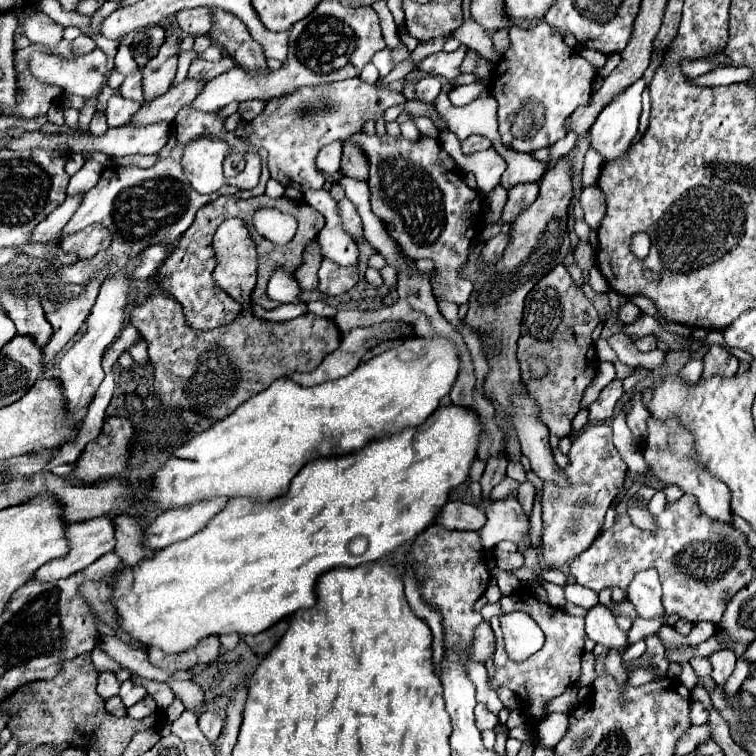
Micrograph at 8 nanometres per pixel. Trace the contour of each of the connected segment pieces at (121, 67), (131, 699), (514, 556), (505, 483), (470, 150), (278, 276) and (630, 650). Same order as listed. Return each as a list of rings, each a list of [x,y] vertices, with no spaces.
[[[121,44],[119,50],[117,50],[115,70],[121,72],[121,74],[125,74],[125,76],[131,76],[131,74],[139,72],[139,66],[135,64],[135,60],[133,60],[133,56],[131,56],[131,52],[129,52],[129,48],[125,44]]]
[[[129,678],[129,680],[125,680],[125,682],[121,684],[119,696],[121,696],[123,704],[129,708],[129,706],[133,706],[135,702],[139,702],[141,698],[147,696],[147,688],[145,688],[145,686],[139,686],[139,684],[133,684],[133,680]]]
[[[495,552],[495,562],[501,570],[517,570],[523,566],[523,556],[519,552]]]
[[[505,476],[493,490],[491,490],[491,500],[503,500],[505,496],[509,496],[511,492],[515,492],[519,486],[519,482],[515,482],[513,478]]]
[[[469,136],[467,140],[461,142],[461,150],[463,150],[463,154],[467,156],[482,150],[489,150],[489,148],[491,148],[491,140],[487,140],[487,138],[483,138],[483,136]]]
[[[277,270],[271,280],[269,280],[269,286],[267,286],[267,294],[271,300],[277,300],[277,302],[291,302],[291,304],[297,304],[299,302],[299,294],[301,294],[301,288],[297,284],[297,280],[283,272],[283,270]]]
[[[644,640],[630,645],[627,647],[626,651],[623,653],[622,658],[624,662],[630,662],[634,659],[639,658],[646,650],[646,643]]]

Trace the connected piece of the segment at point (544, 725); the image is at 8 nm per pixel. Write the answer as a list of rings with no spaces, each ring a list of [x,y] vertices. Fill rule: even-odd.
[[[551,713],[545,718],[545,722],[541,722],[537,726],[537,740],[535,740],[535,744],[555,746],[565,736],[567,728],[569,728],[569,718],[565,716],[565,713]]]

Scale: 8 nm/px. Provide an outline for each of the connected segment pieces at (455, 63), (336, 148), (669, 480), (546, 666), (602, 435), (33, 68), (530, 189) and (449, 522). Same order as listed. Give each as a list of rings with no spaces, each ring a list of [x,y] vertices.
[[[462,44],[456,51],[446,53],[440,51],[425,58],[418,66],[417,70],[435,74],[445,78],[449,84],[461,74],[460,65],[465,58],[468,48]]]
[[[333,142],[333,144],[327,144],[325,148],[321,148],[321,152],[317,154],[317,168],[323,172],[323,174],[337,174],[339,172],[339,162],[341,162],[341,142]]]
[[[649,418],[649,438],[643,446],[643,456],[645,456],[651,472],[645,474],[645,484],[653,486],[657,490],[661,490],[667,484],[677,484],[685,494],[697,496],[699,508],[707,518],[711,518],[715,522],[731,524],[729,488],[721,480],[715,480],[703,466],[699,466],[693,460],[691,452],[693,452],[693,436],[675,418],[667,420],[667,422]]]
[[[517,590],[509,596],[503,596],[499,606],[501,606],[503,614],[523,610],[545,632],[545,646],[537,654],[533,654],[525,662],[513,662],[513,660],[507,658],[505,648],[503,648],[499,616],[491,618],[491,626],[493,626],[493,632],[497,636],[497,650],[495,650],[495,656],[493,656],[495,674],[489,678],[489,684],[491,684],[493,690],[497,690],[499,686],[507,686],[509,690],[513,690],[519,696],[521,704],[523,704],[523,712],[527,716],[527,720],[539,722],[539,720],[545,718],[547,704],[553,698],[561,696],[581,676],[581,656],[583,656],[583,644],[585,644],[585,636],[587,636],[583,618],[575,618],[575,616],[567,614],[563,608],[553,608],[551,604],[539,602],[529,590]]]
[[[589,424],[579,436],[573,438],[573,446],[567,454],[569,464],[563,468],[569,476],[569,488],[557,488],[557,484],[543,484],[543,562],[551,568],[559,568],[585,552],[597,538],[603,518],[615,496],[619,494],[627,464],[613,446],[613,428],[609,424]]]
[[[96,48],[91,54],[66,60],[59,54],[35,51],[29,58],[30,71],[43,84],[59,86],[65,94],[93,96],[103,84],[107,68],[107,56]]]
[[[527,182],[527,184],[513,186],[509,190],[509,200],[505,204],[501,220],[511,222],[521,210],[525,210],[537,198],[537,194],[539,194],[539,184],[537,182]]]
[[[451,500],[441,510],[437,524],[449,530],[481,530],[485,524],[485,512],[481,506]]]

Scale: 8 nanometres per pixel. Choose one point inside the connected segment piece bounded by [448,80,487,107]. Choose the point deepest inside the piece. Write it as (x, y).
(462, 95)

